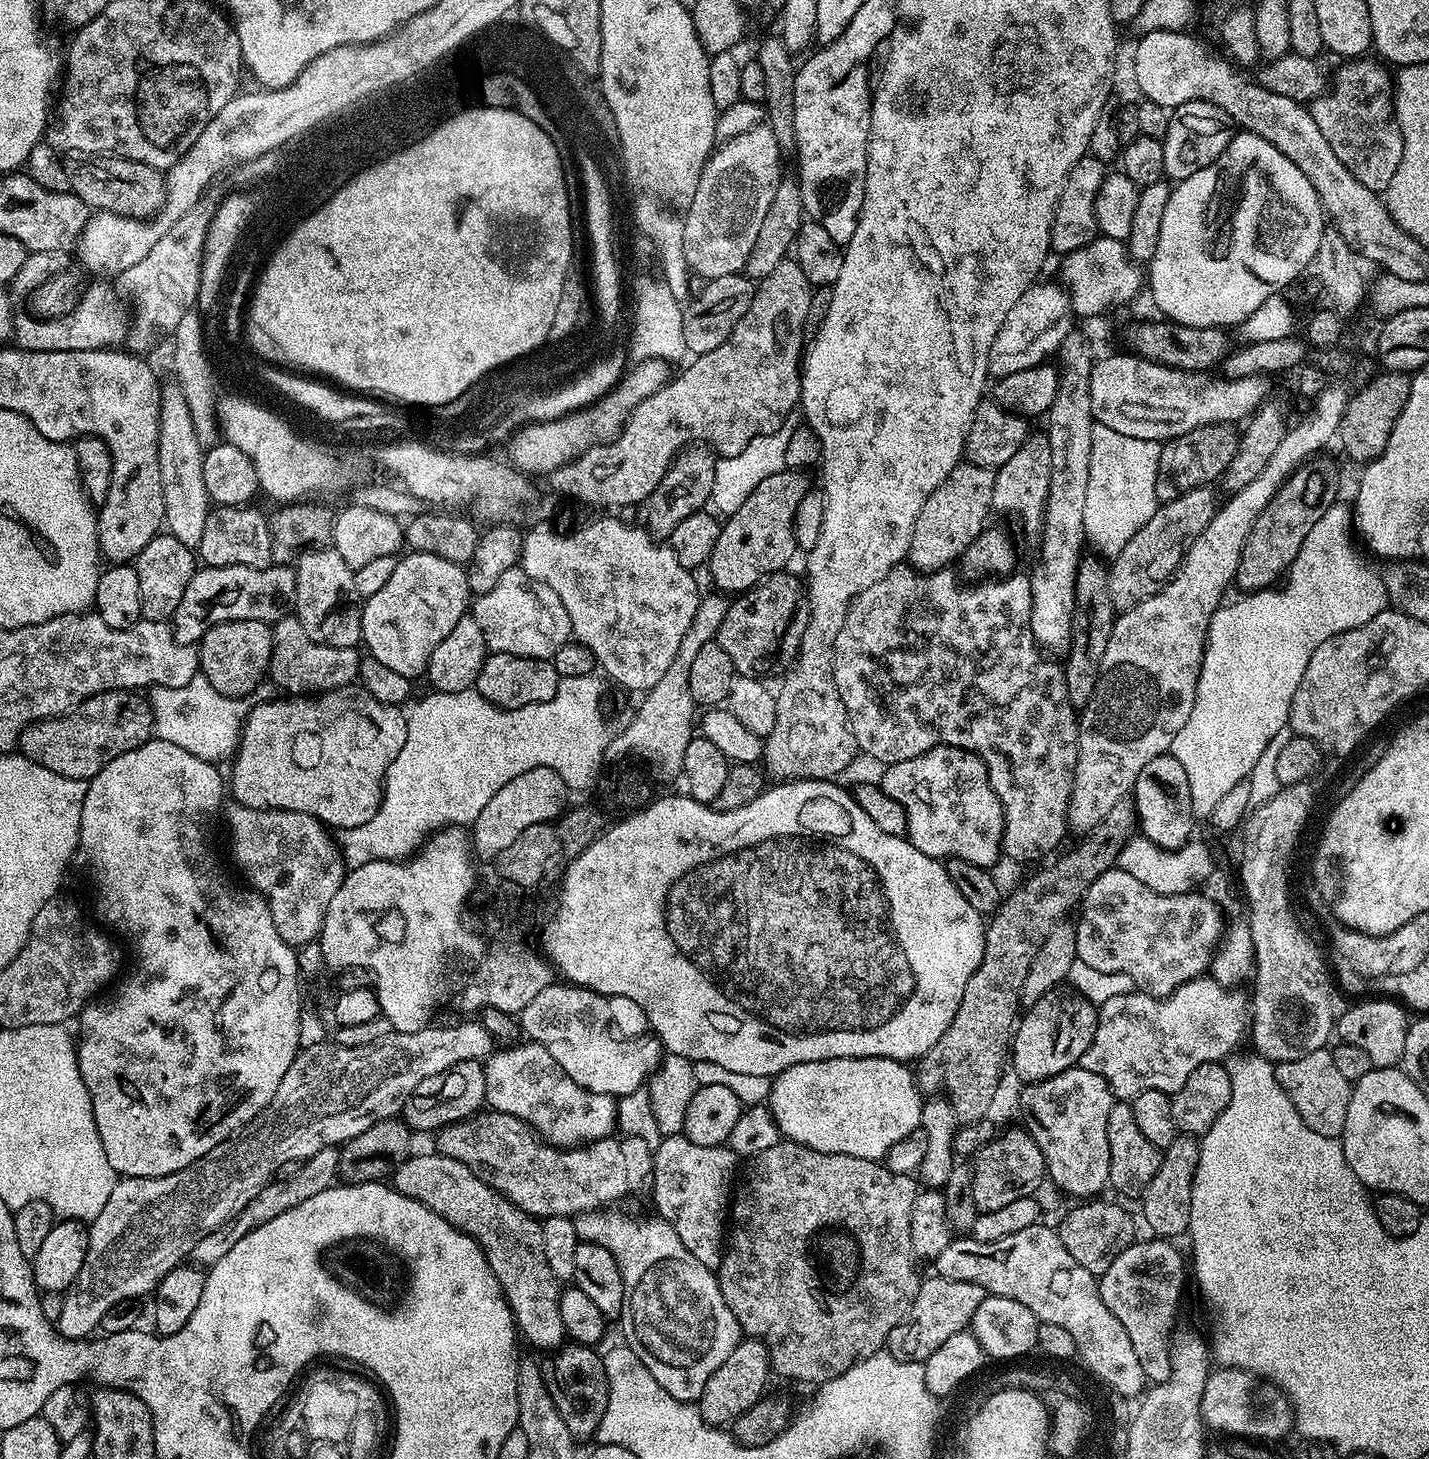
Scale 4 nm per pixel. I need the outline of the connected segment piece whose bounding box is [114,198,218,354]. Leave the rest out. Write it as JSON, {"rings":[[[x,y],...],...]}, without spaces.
{"rings":[[[211,198],[200,200],[186,214],[182,214],[182,218],[178,218],[178,222],[174,222],[174,226],[170,226],[170,230],[166,230],[162,238],[158,238],[157,244],[146,253],[142,262],[134,262],[130,270],[122,270],[115,277],[115,287],[125,288],[137,308],[136,316],[134,312],[128,325],[127,351],[148,354],[144,352],[158,347],[164,339],[167,341],[178,322],[196,308],[204,243],[217,209],[217,201],[214,202]]]}

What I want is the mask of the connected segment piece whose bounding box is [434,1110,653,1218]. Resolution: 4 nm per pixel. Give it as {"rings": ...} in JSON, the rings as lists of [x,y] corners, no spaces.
{"rings":[[[481,1110],[467,1120],[459,1120],[457,1124],[448,1124],[435,1133],[435,1151],[444,1156],[458,1158],[482,1182],[486,1182],[494,1190],[498,1190],[514,1206],[531,1216],[577,1217],[581,1212],[599,1212],[609,1206],[616,1206],[619,1200],[632,1196],[635,1192],[645,1191],[652,1179],[652,1153],[642,1138],[613,1134],[601,1140],[589,1140],[588,1143],[575,1148],[557,1148],[547,1140],[536,1135],[532,1127],[518,1118],[505,1112]]]}

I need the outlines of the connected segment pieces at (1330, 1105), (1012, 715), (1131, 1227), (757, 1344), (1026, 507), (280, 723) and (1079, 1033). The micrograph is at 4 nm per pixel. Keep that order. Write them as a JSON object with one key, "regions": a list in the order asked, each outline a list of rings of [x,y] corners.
{"regions":[[[[1327,1047],[1293,1061],[1277,1063],[1274,1071],[1280,1088],[1286,1090],[1290,1102],[1294,1102],[1294,1110],[1298,1110],[1302,1122],[1306,1122],[1314,1134],[1339,1137],[1343,1133],[1354,1084],[1338,1071],[1338,1065]]],[[[901,566],[892,568],[890,574],[886,574],[886,578],[882,578],[878,582],[874,582],[874,586],[866,586],[866,590],[862,590],[854,599],[848,608],[846,614],[846,622],[842,622],[842,630],[836,639],[834,649],[834,670],[836,671],[836,685],[838,686],[838,698],[842,698],[842,706],[846,706],[846,714],[848,715],[848,725],[856,739],[856,747],[861,753],[864,752],[872,760],[881,760],[881,765],[887,766],[894,762],[906,762],[906,758],[918,758],[922,754],[926,754],[930,749],[937,748],[939,744],[949,744],[955,748],[961,748],[967,752],[974,752],[984,762],[984,766],[988,771],[988,781],[994,790],[994,794],[1000,800],[1000,805],[1004,811],[1004,833],[1002,834],[1002,842],[1000,843],[1003,855],[1009,856],[1012,860],[1036,860],[1039,856],[1044,856],[1047,852],[1052,852],[1064,840],[1064,835],[1069,835],[1068,826],[1068,803],[1070,802],[1070,794],[1072,793],[1072,779],[1074,778],[1074,770],[1076,769],[1076,759],[1078,758],[1078,738],[1080,737],[1080,729],[1078,727],[1078,712],[1072,707],[1070,697],[1067,694],[1066,682],[1064,681],[1064,669],[1055,659],[1045,658],[1042,655],[1042,649],[1036,643],[1034,634],[1030,630],[1030,614],[1032,613],[1032,582],[1027,575],[1016,576],[1017,574],[1009,574],[999,578],[988,578],[985,584],[963,584],[958,577],[952,573],[951,567],[940,568],[936,572],[921,572],[911,566]]],[[[1092,1198],[1087,1202],[1080,1202],[1077,1208],[1072,1208],[1064,1216],[1064,1221],[1058,1224],[1060,1241],[1066,1250],[1070,1250],[1070,1258],[1078,1262],[1094,1277],[1103,1276],[1106,1270],[1110,1270],[1110,1262],[1128,1245],[1133,1243],[1136,1232],[1136,1224],[1132,1216],[1120,1204],[1111,1204],[1104,1198]]],[[[741,1339],[730,1358],[726,1358],[726,1362],[722,1362],[722,1366],[710,1374],[710,1382],[706,1382],[698,1401],[700,1417],[713,1426],[731,1425],[736,1417],[750,1410],[750,1406],[754,1406],[765,1395],[767,1388],[764,1387],[768,1384],[768,1376],[770,1377],[768,1347],[760,1340]]],[[[1029,435],[1022,446],[1011,455],[1010,460],[1001,468],[995,469],[996,477],[992,487],[992,512],[1005,512],[1020,523],[1024,532],[1039,533],[1044,523],[1044,503],[1050,484],[1050,442],[1047,435]]],[[[349,686],[336,688],[332,692],[319,694],[292,696],[291,698],[280,698],[284,700],[268,700],[265,704],[257,703],[249,712],[247,720],[244,721],[244,731],[240,734],[240,742],[236,745],[232,764],[232,780],[230,776],[230,792],[235,801],[245,804],[248,808],[277,808],[278,810],[295,810],[302,814],[310,814],[316,817],[321,824],[329,829],[347,830],[354,826],[362,826],[362,822],[370,822],[380,805],[382,785],[384,783],[384,771],[388,764],[398,758],[398,750],[402,750],[402,742],[406,742],[406,730],[408,729],[408,717],[395,704],[383,704],[374,698],[363,686]]],[[[1074,990],[1064,991],[1047,992],[1038,998],[1038,1002],[1027,1005],[1026,1011],[1019,1017],[1010,1041],[1010,1068],[1012,1064],[1013,1070],[1021,1076],[1021,1081],[1045,1080],[1065,1072],[1067,1068],[1077,1067],[1094,1038],[1097,1005]]]]}

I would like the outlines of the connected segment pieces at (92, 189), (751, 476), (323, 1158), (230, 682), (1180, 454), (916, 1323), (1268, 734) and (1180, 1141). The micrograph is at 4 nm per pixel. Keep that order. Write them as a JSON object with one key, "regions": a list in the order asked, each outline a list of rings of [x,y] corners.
{"regions":[[[[101,157],[93,162],[84,162],[71,171],[70,190],[93,211],[116,213],[136,219],[151,219],[164,205],[167,192],[165,175],[145,163],[120,157]]],[[[794,411],[786,418],[786,422],[782,422],[782,426],[778,430],[774,430],[774,434],[754,438],[738,454],[717,459],[714,470],[714,490],[710,504],[721,517],[732,516],[734,510],[738,510],[738,506],[742,506],[742,502],[746,502],[746,498],[750,498],[754,486],[758,486],[758,482],[762,482],[762,478],[770,478],[770,474],[785,471],[786,446],[790,446],[790,438],[794,434],[794,430],[798,430],[801,426],[801,413]]],[[[335,1147],[322,1149],[318,1154],[303,1161],[298,1174],[294,1174],[288,1181],[275,1181],[268,1184],[258,1194],[258,1198],[251,1200],[240,1213],[227,1220],[222,1227],[215,1228],[213,1232],[206,1234],[206,1238],[202,1238],[194,1246],[191,1259],[200,1266],[217,1264],[219,1260],[226,1258],[226,1254],[230,1254],[230,1250],[234,1250],[237,1242],[250,1230],[270,1222],[275,1216],[281,1216],[286,1210],[298,1206],[298,1202],[306,1202],[306,1198],[314,1198],[314,1194],[333,1187],[339,1170],[339,1151]]],[[[227,620],[225,624],[206,630],[206,634],[198,641],[200,654],[200,672],[214,686],[214,690],[223,696],[247,697],[260,684],[260,679],[267,677],[272,663],[272,628],[262,620]]],[[[1228,422],[1207,424],[1167,441],[1158,458],[1158,478],[1154,482],[1157,501],[1167,502],[1195,488],[1211,485],[1211,480],[1219,481],[1226,466],[1230,466],[1230,458],[1234,458],[1234,450],[1238,450],[1240,432],[1232,428],[1235,427]]],[[[932,1274],[932,1277],[921,1279],[920,1289],[908,1311],[892,1327],[886,1341],[887,1351],[899,1360],[927,1360],[950,1334],[965,1331],[971,1325],[974,1310],[984,1301],[986,1293],[977,1284],[965,1280],[947,1280],[942,1275]]],[[[1343,502],[1331,504],[1326,514],[1314,522],[1310,534],[1306,534],[1306,542],[1302,542],[1302,550],[1298,550],[1298,558],[1288,567],[1283,583],[1241,595],[1241,600],[1233,604],[1221,603],[1220,609],[1210,618],[1194,710],[1190,710],[1186,726],[1174,734],[1170,749],[1170,755],[1178,758],[1182,770],[1186,770],[1193,817],[1211,817],[1218,802],[1234,786],[1252,776],[1264,751],[1273,747],[1272,739],[1289,727],[1291,702],[1306,666],[1310,666],[1310,654],[1314,654],[1326,638],[1354,630],[1389,607],[1383,575],[1364,565],[1359,550],[1352,545],[1353,532],[1353,509]]],[[[1177,1134],[1174,1142],[1163,1149],[1160,1165],[1150,1178],[1150,1182],[1144,1185],[1140,1198],[1142,1198],[1142,1216],[1146,1223],[1153,1228],[1155,1235],[1160,1238],[1176,1238],[1172,1236],[1184,1236],[1188,1230],[1190,1222],[1190,1198],[1192,1197],[1192,1187],[1194,1186],[1194,1174],[1198,1170],[1198,1158],[1200,1157],[1200,1146],[1197,1137],[1187,1134]]]]}

